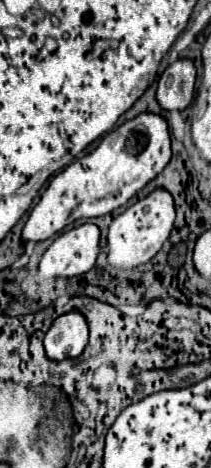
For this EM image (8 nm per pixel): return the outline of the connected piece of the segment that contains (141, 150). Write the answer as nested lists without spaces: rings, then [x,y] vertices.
[[[139,113],[107,133],[99,145],[83,159],[73,161],[57,173],[39,203],[29,213],[23,227],[23,241],[35,243],[53,237],[67,225],[83,217],[107,215],[127,203],[137,191],[153,181],[171,159],[171,133],[167,119],[157,113]]]

